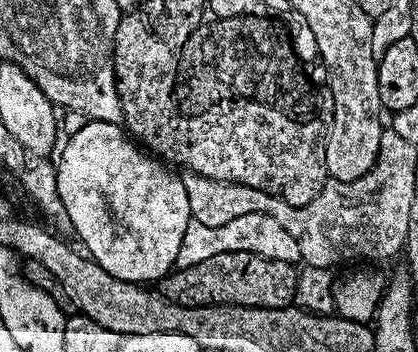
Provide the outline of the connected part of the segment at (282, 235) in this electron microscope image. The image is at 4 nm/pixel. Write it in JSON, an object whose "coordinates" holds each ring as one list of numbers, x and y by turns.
{"coordinates":[[249,213,249,217,237,217,237,221,229,221,229,225,210,227,192,221,185,229,185,237,181,241,181,249,177,253,175,267,192,267,201,261,209,261,209,257,217,257,217,253,257,253,273,261,285,261,298,264,300,262,297,241,281,221,261,213]]}

